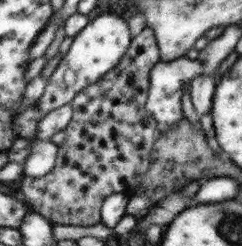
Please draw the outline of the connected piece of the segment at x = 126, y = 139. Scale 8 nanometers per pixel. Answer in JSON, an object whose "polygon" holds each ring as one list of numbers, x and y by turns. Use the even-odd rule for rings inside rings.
{"polygon":[[148,27,137,34,134,37,133,44,130,44,130,51,126,52,124,58,118,66,114,67,112,71,109,71,99,82,86,87,85,90,76,96,72,102,73,115,70,122,63,128,66,133,66,137,62,144,58,145,59,151,57,154,57,159,55,163,55,168,53,168,46,176,42,178,32,178,22,176,20,181,20,188,23,194,25,194,25,203,30,209,34,209,39,212,50,224,68,224,68,225,78,225,86,226,101,222,101,206,103,205,104,199,114,193,126,193,130,194,134,188,136,188,140,183,142,178,149,170,150,163,152,162,152,150,156,146,157,140,160,138,160,128,157,120,154,120,153,116,150,116,148,111,148,96,149,96,149,83,151,81,151,71,155,67,155,64,160,60,161,50,160,45,158,45,157,37,155,32]]}

